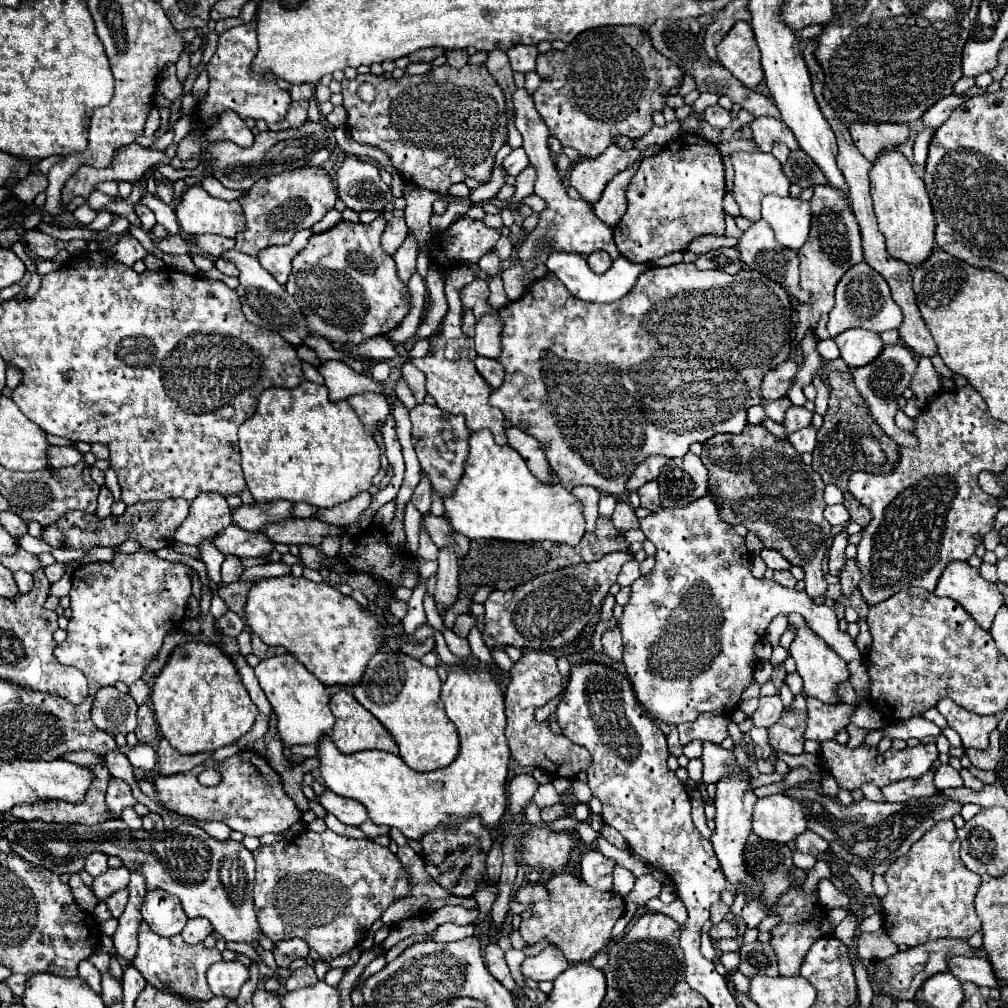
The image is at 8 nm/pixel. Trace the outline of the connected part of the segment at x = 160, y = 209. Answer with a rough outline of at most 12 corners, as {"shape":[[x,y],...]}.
{"shape":[[147,194],[141,202],[155,212],[169,234],[179,234],[175,212],[163,200]]}

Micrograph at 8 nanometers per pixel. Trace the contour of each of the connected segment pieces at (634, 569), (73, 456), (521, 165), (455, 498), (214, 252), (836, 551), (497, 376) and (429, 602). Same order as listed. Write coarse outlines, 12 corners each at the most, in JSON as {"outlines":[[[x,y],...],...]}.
{"outlines":[[[627,562],[617,578],[619,586],[631,586],[639,578],[639,562]],[[51,446],[47,462],[65,468],[83,462],[77,448]],[[515,148],[503,166],[511,176],[519,176],[529,158],[523,148]],[[473,432],[451,528],[471,540],[585,534],[581,504]],[[215,234],[195,236],[209,258],[219,258],[235,246],[233,238]],[[839,532],[831,546],[831,574],[845,564],[847,532]],[[475,358],[479,374],[493,388],[501,386],[505,368],[497,360]],[[425,596],[423,606],[429,624],[442,633],[444,623],[434,598]]]}

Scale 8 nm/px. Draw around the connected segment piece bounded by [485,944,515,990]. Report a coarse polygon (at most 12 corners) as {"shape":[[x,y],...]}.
{"shape":[[497,944],[485,948],[485,962],[493,978],[507,990],[515,980],[505,964],[503,950]]}

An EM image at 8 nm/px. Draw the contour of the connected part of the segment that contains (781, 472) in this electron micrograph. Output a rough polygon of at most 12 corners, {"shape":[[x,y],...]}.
{"shape":[[763,426],[701,460],[719,516],[805,570],[825,596],[825,484]]}

